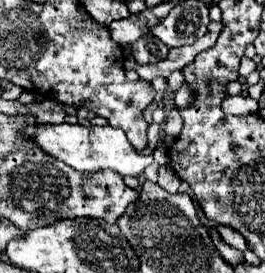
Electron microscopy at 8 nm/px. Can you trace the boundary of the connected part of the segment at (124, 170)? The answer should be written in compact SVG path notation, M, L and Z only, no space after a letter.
M53 124L53 126L25 126L23 136L27 140L33 140L43 152L49 156L65 162L67 166L79 170L79 172L95 172L103 168L111 168L121 176L139 176L145 166L153 162L153 156L141 156L135 152L135 148L129 144L123 130L113 126L79 126L79 124Z

